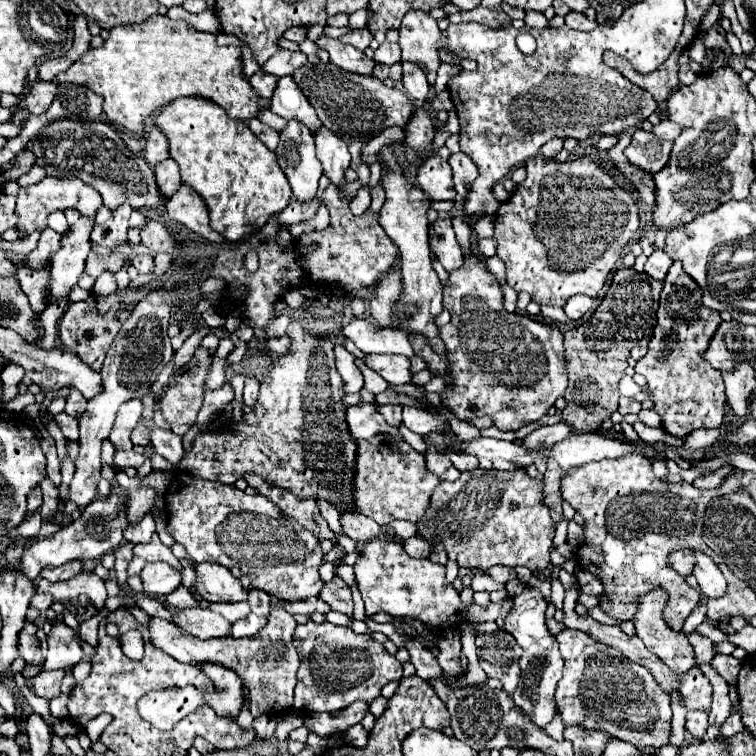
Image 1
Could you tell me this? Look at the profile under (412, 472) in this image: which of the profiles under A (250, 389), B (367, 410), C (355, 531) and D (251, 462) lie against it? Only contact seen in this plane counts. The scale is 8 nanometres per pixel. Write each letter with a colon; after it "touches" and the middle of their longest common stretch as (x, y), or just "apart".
A: apart
B: touches (380, 434)
C: touches (371, 519)
D: touches (355, 476)

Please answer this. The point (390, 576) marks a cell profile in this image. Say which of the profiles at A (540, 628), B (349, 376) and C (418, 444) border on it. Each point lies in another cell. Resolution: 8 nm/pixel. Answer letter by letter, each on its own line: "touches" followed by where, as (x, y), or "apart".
A: touches (509, 608)
B: apart
C: apart

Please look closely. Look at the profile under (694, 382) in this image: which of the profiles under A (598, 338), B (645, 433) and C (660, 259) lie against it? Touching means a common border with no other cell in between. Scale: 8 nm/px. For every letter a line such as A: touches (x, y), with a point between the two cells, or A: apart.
A: touches (656, 313)
B: touches (672, 435)
C: touches (667, 270)

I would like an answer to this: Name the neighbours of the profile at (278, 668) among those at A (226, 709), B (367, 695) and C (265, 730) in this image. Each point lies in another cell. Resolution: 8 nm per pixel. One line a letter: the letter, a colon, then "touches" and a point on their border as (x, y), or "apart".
A: touches (229, 670)
B: touches (299, 659)
C: touches (264, 715)

